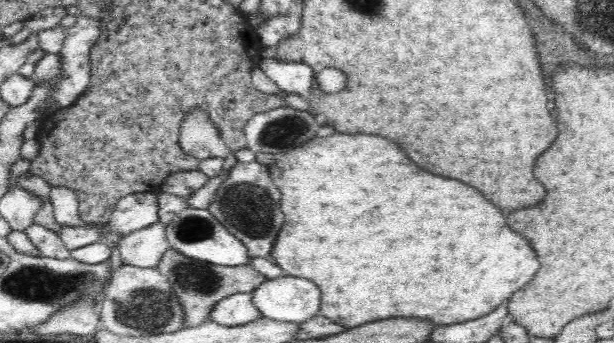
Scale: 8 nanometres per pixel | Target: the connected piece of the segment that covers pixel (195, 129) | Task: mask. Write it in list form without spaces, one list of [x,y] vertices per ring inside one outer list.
[[[196,109],[186,121],[182,121],[179,145],[186,154],[199,160],[213,157],[226,159],[231,153],[209,115],[200,109]]]

